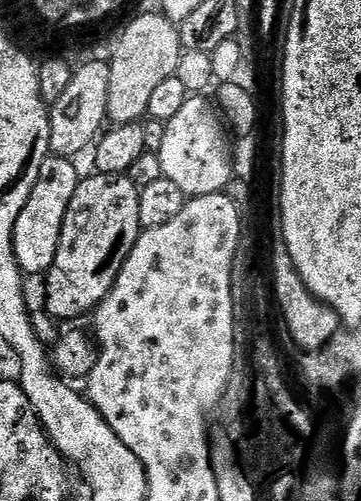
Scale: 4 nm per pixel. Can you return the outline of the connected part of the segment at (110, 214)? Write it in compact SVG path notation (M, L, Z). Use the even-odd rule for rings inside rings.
M89 174L75 188L69 204L64 207L56 233L55 248L51 261L44 271L41 284L41 308L55 320L71 320L81 314L90 313L99 305L110 290L110 279L100 278L105 264L112 256L121 236L125 232L127 218L125 202L131 204L138 201L138 193L134 181L127 176Z

